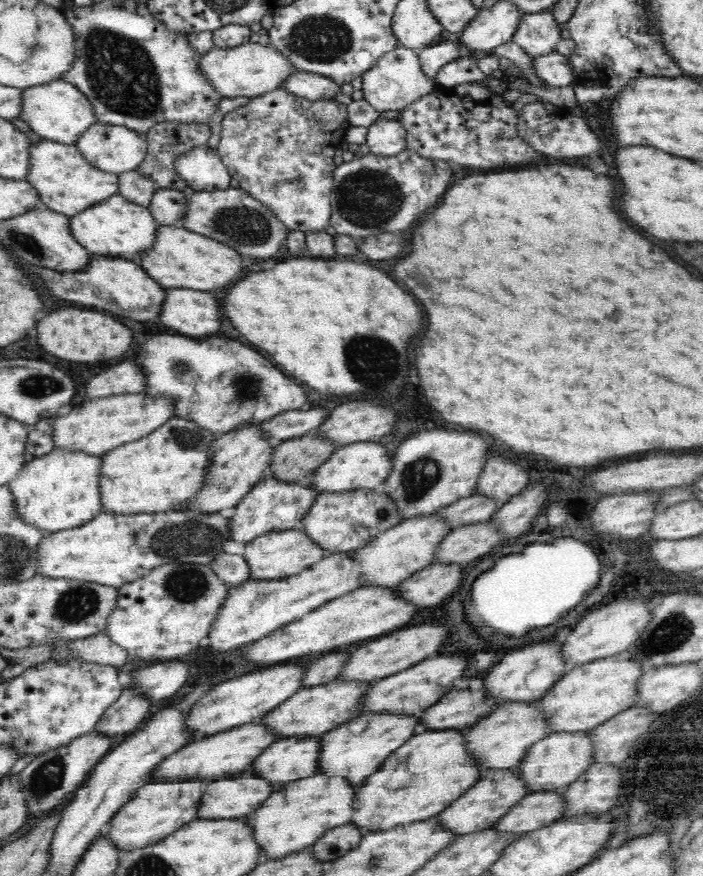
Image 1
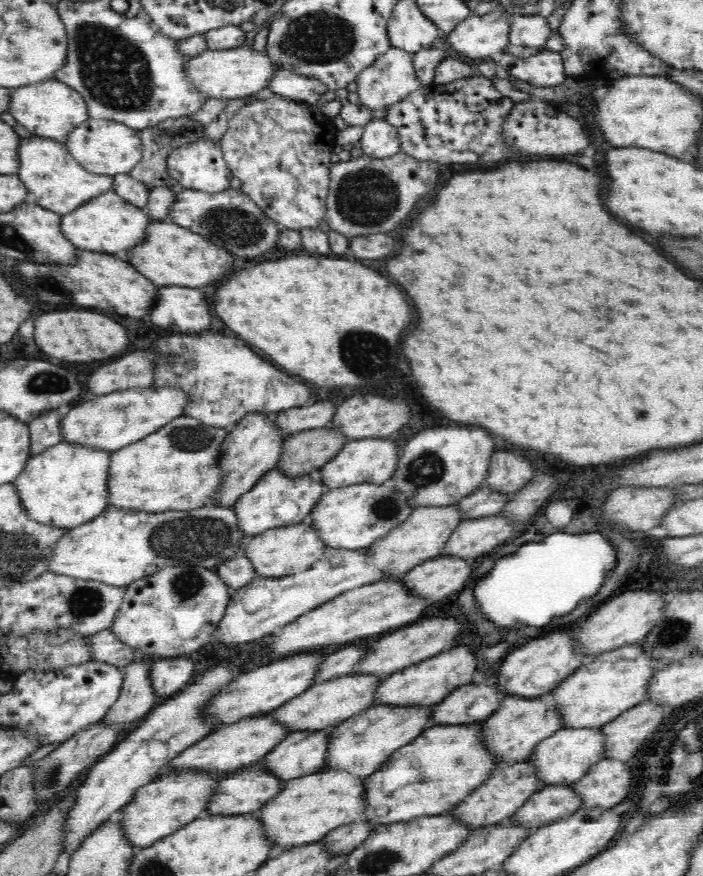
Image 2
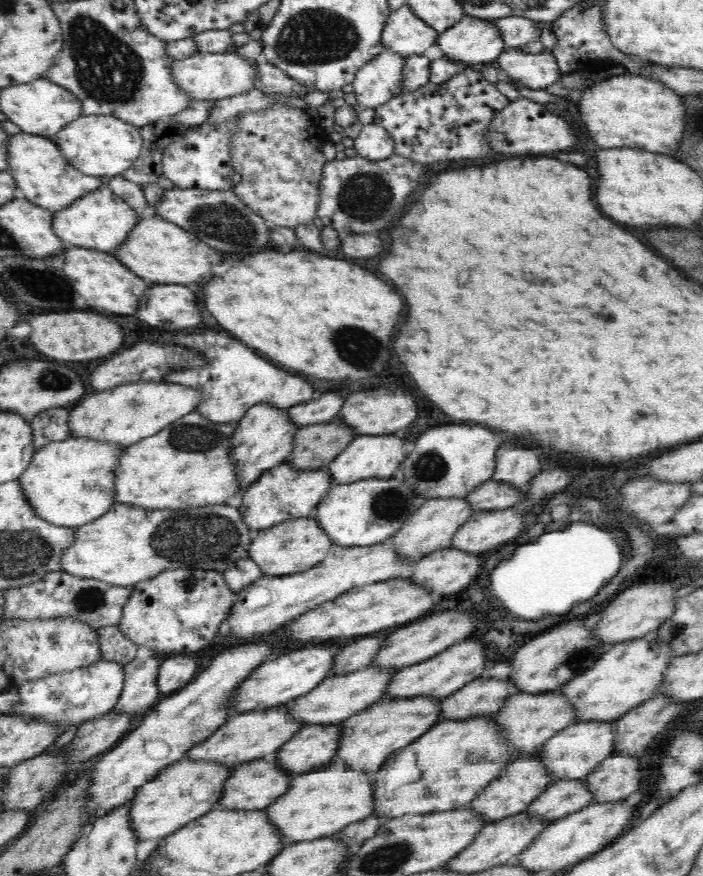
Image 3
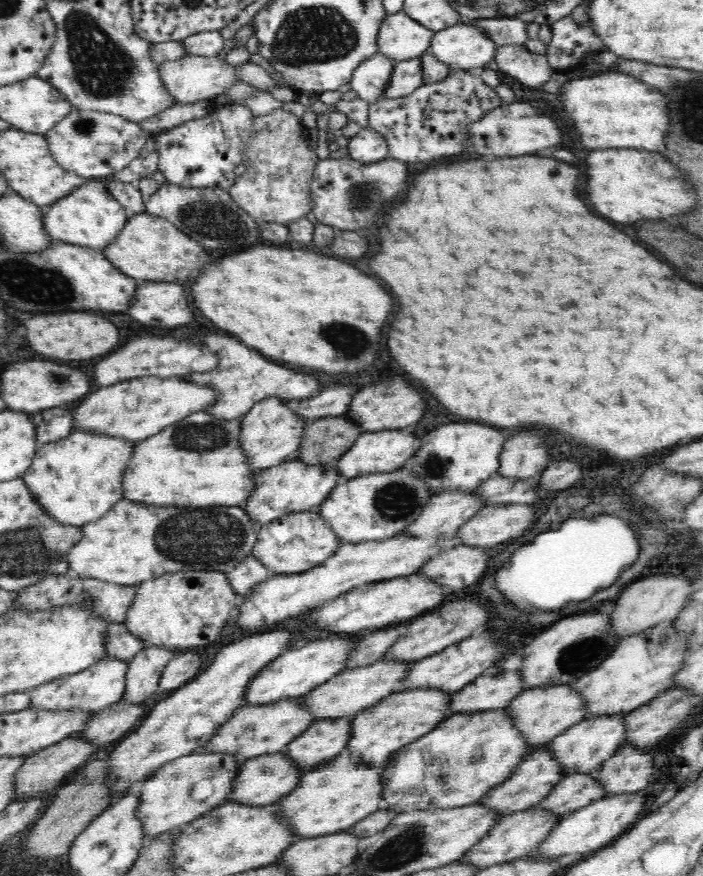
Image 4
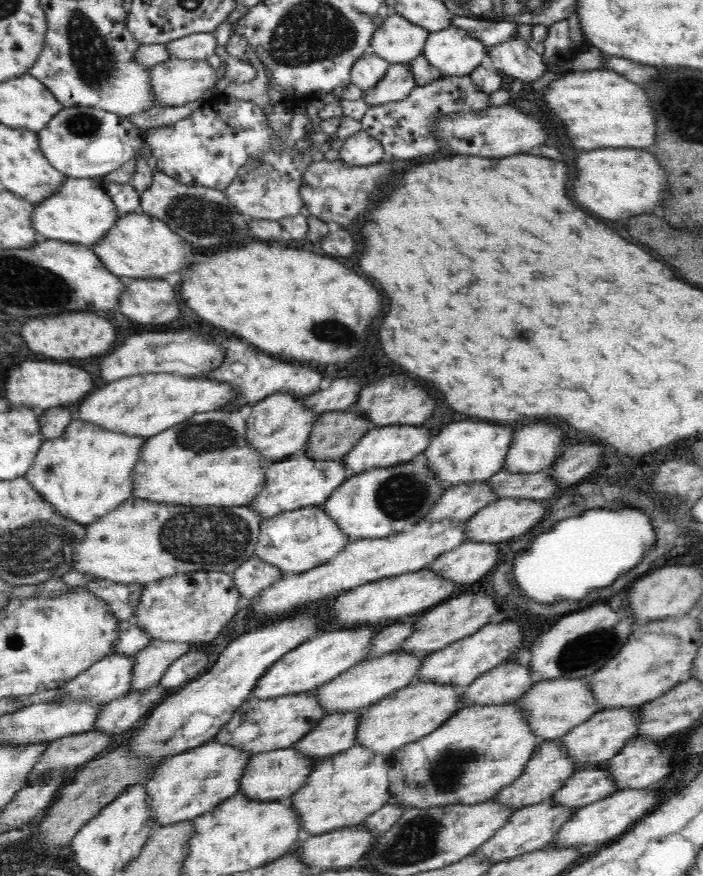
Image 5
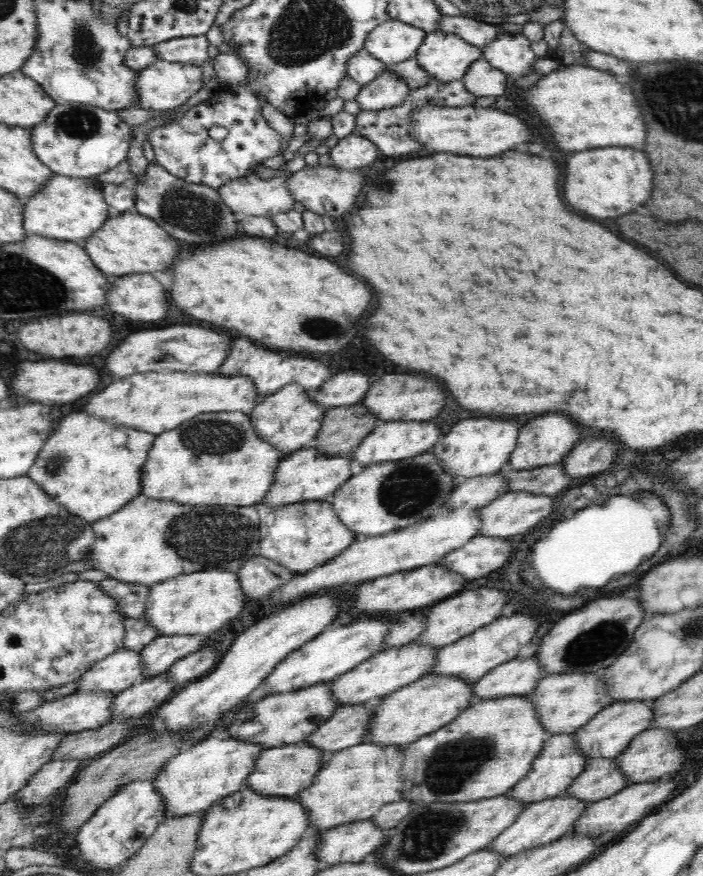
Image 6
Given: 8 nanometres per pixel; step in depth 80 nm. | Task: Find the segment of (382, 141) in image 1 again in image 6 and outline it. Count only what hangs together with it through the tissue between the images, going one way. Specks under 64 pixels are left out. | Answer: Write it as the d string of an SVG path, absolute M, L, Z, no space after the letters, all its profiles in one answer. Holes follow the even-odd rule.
M352 133L330 150L334 164L342 168L360 168L372 165L381 155L381 150L373 140L366 138L362 133Z

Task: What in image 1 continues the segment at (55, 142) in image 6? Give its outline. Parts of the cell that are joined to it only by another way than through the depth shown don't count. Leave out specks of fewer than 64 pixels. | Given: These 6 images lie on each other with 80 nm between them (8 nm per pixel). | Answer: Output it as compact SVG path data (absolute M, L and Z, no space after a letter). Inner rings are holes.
M95 124L78 139L77 147L80 152L96 167L104 172L128 172L139 168L149 151L149 144L145 137L123 126L111 124Z

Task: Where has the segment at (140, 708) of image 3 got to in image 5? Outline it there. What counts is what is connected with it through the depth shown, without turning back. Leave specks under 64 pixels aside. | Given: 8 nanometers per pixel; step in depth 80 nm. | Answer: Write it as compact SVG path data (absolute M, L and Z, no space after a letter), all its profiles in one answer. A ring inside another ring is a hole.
M150 641L132 664L130 695L140 696L150 688L159 687L166 668L192 646L180 642Z

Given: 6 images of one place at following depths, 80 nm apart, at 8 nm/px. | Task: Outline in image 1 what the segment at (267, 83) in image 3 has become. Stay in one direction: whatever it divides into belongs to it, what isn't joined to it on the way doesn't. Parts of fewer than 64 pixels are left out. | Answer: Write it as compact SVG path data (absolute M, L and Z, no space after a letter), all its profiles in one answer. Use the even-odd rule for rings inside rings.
M299 70L286 81L285 88L295 92L308 100L320 100L322 98L333 98L342 92L342 85L326 78L323 74Z

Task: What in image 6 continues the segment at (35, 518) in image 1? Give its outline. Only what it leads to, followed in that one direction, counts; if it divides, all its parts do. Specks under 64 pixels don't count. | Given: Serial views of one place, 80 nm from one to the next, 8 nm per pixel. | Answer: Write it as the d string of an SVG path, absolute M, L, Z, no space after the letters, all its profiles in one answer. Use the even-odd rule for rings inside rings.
M84 412L64 418L56 434L51 434L36 456L28 477L44 490L62 510L82 522L96 522L114 514L139 495L139 469L146 460L154 435L112 428Z

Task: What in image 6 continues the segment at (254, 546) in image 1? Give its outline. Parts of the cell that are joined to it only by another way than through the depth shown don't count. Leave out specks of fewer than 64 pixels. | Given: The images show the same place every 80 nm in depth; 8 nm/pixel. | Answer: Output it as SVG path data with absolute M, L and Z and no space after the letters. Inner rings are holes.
M328 501L298 504L272 511L261 519L259 535L258 554L293 574L326 564L346 550L356 538L348 528L342 526L342 522L330 510Z

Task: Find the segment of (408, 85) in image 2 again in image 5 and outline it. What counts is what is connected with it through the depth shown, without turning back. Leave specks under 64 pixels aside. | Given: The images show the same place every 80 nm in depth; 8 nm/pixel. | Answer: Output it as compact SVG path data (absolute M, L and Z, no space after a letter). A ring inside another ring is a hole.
M370 52L357 60L351 72L351 82L362 90L362 96L375 89L391 64L378 53Z

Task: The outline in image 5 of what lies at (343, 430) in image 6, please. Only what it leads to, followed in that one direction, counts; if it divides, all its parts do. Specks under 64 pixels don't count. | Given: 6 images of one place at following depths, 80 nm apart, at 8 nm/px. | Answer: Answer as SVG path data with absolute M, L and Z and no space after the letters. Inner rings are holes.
M327 412L314 418L303 450L315 461L342 461L369 429L356 412Z

